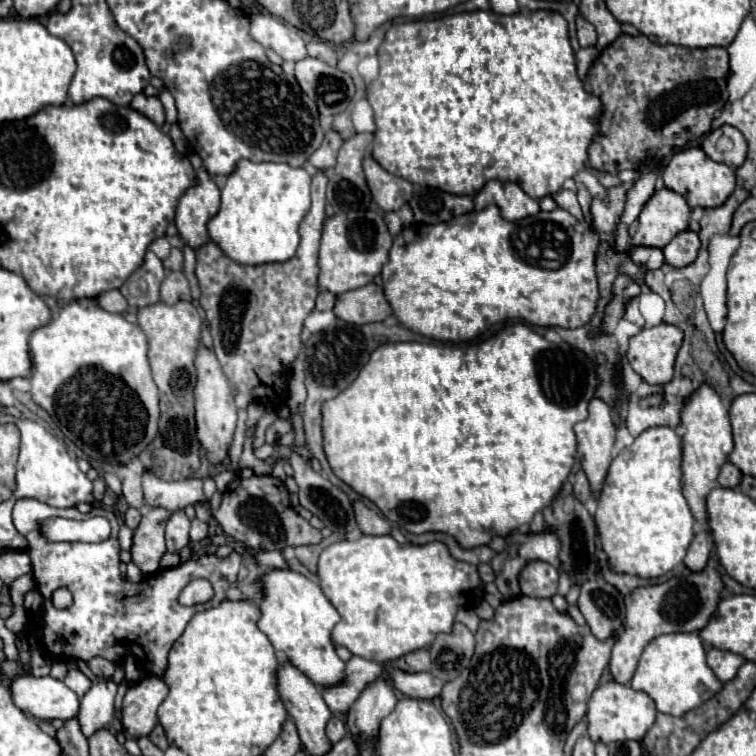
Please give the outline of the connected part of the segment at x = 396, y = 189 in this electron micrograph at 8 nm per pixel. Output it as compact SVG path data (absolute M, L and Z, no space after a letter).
M364 158L364 174L366 184L372 192L372 200L384 210L394 212L402 204L406 204L412 196L412 184L404 178L398 178L390 172L386 172L374 158Z

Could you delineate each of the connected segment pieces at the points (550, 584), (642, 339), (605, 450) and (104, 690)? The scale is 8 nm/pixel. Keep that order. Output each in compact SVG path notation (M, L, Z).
M530 562L520 574L522 594L534 598L552 598L558 588L558 570L546 562Z
M672 324L642 328L628 344L626 360L644 382L666 384L672 380L674 358L682 344L680 328Z
M592 398L588 404L588 418L574 424L574 432L578 438L578 458L582 462L582 470L588 474L592 490L600 490L610 468L616 442L610 406L600 398Z
M98 680L92 684L92 688L84 694L80 700L80 712L78 722L82 726L82 732L86 736L94 734L100 728L108 728L114 714L114 696L116 696L116 682L110 680Z

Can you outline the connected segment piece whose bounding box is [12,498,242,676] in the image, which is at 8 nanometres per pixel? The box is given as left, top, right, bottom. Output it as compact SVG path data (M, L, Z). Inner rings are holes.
M22 498L14 506L14 526L28 540L28 556L32 560L34 580L46 600L44 610L44 626L36 632L46 644L46 650L52 658L58 660L90 660L94 656L104 656L110 662L120 662L124 656L140 658L152 674L162 676L166 668L166 656L178 636L184 632L188 620L206 608L212 608L224 600L224 594L232 580L236 580L238 570L242 566L242 556L232 552L228 558L220 560L214 554L202 556L198 560L188 560L182 566L160 570L150 576L150 584L134 584L130 580L120 578L118 570L118 520L116 516L102 508L94 506L90 514L106 516L112 524L112 534L108 540L100 544L84 544L84 542L50 542L42 534L42 522L50 518L50 506L32 498ZM196 578L206 578L214 588L214 598L206 604L180 606L178 596L186 588L188 582ZM58 588L68 588L72 592L72 606L64 610L56 610L52 604L52 592Z

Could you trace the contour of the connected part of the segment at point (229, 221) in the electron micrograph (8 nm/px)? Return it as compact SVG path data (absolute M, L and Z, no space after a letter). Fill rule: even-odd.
M240 160L222 188L220 210L208 222L210 238L238 264L284 262L296 254L298 224L310 208L310 174L284 162Z

